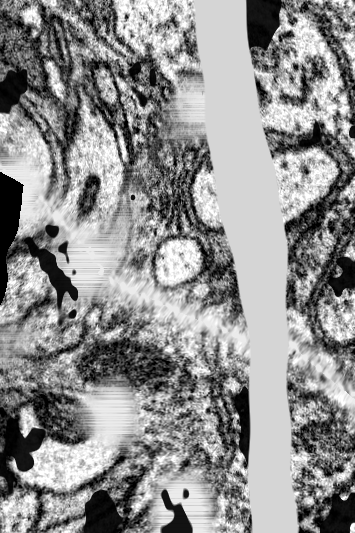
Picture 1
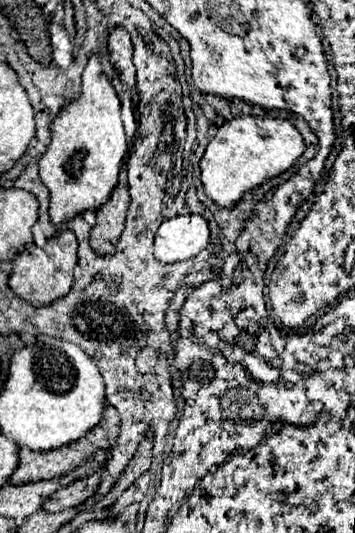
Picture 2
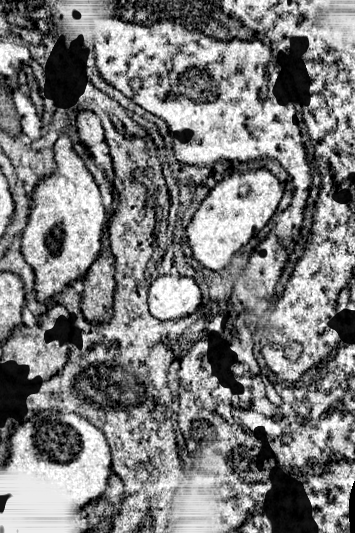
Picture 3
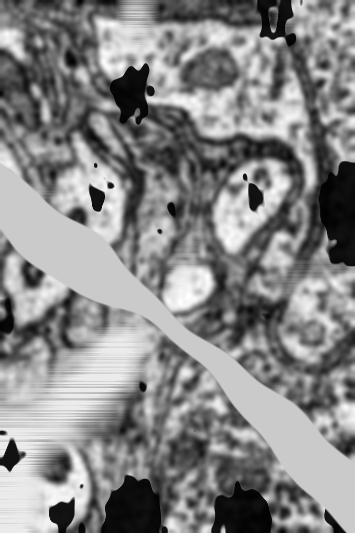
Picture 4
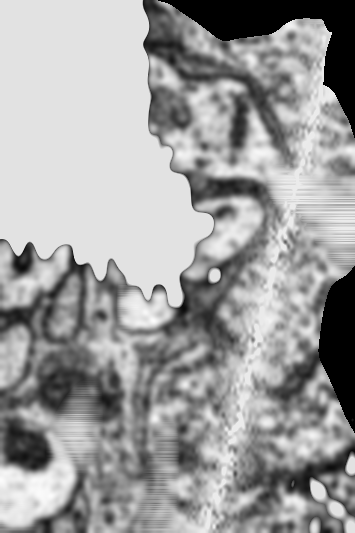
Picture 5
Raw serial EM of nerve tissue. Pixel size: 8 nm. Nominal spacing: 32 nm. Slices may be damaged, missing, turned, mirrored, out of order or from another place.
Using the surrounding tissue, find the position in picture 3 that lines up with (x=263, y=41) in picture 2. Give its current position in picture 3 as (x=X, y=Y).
(x=233, y=96)

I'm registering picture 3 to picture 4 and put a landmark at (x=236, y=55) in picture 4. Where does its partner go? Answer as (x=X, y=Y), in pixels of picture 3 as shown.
(x=218, y=75)

